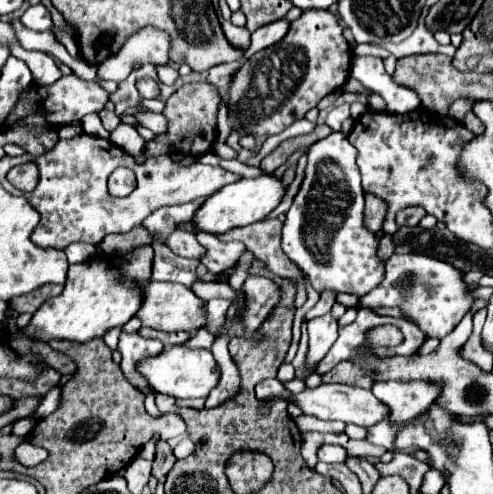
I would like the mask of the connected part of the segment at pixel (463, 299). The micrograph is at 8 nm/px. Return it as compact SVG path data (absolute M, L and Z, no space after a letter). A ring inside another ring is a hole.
M394 254L386 262L386 278L380 286L360 298L362 306L396 306L406 312L418 328L430 338L448 336L472 306L468 296L468 284L462 280L462 272L436 258L420 254Z

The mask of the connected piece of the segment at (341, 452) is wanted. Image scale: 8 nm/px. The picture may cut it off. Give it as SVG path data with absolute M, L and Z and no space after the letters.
M324 446L318 450L318 460L322 462L346 462L348 452L342 446Z

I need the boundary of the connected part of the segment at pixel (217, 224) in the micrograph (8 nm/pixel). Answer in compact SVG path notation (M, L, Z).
M262 174L262 176L256 176L256 178L238 180L238 182L232 182L224 188L220 188L216 194L212 194L202 204L202 208L194 214L192 222L202 232L224 234L232 228L248 226L248 224L254 224L254 222L266 218L282 202L284 192L286 192L286 186L282 184L282 178L276 178L274 174Z

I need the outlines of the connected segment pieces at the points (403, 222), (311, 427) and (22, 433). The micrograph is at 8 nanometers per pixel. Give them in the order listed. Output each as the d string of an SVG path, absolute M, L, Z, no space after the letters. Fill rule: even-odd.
M410 206L396 214L396 222L398 222L398 226L418 226L418 222L424 216L426 216L426 210L422 210L420 206Z
M296 418L300 432L344 432L344 422L324 422L318 418Z
M32 417L21 418L13 423L12 433L19 437L26 437L30 433L32 433L32 430L34 429L36 423L37 420L35 418Z

